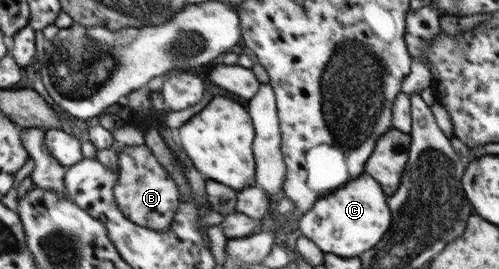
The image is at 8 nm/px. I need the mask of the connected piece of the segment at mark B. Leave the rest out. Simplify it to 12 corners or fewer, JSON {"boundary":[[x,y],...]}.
{"boundary":[[150,148],[118,153],[114,199],[141,226],[168,230],[180,191]]}

